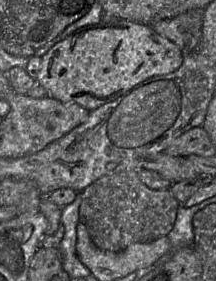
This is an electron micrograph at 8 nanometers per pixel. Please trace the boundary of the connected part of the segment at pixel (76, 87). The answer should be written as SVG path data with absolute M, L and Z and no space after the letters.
M114 18L110 21L101 20L79 28L42 56L37 84L43 86L49 96L63 103L77 103L92 111L153 76L176 71L182 65L183 60L182 50L169 39L158 34L150 25L122 18Z

